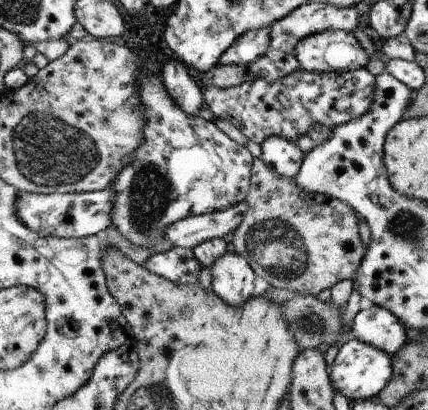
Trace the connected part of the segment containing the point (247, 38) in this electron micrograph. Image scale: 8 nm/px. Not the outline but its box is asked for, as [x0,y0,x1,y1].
[218,27,270,65]

